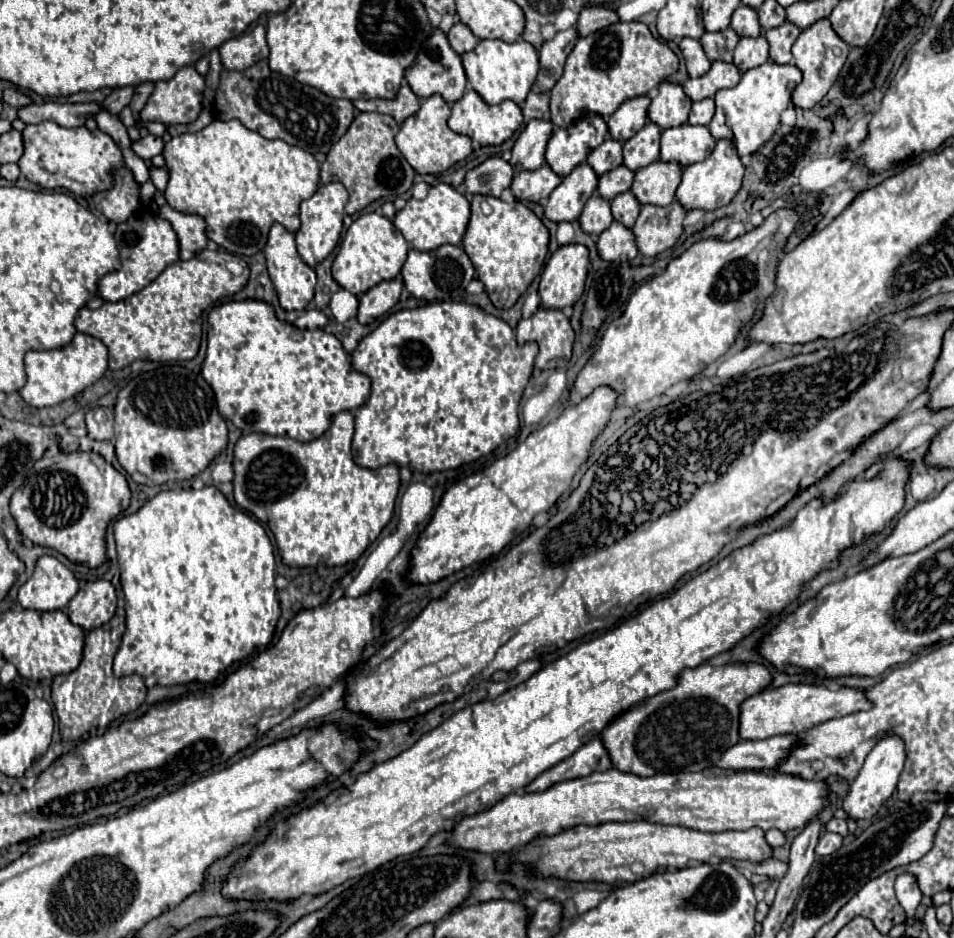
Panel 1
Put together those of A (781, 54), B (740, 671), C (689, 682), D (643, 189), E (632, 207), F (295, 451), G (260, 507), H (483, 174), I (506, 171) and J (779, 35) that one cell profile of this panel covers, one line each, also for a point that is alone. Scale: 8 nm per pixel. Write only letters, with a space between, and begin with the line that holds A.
A J
B C
D
E
F G
H I

